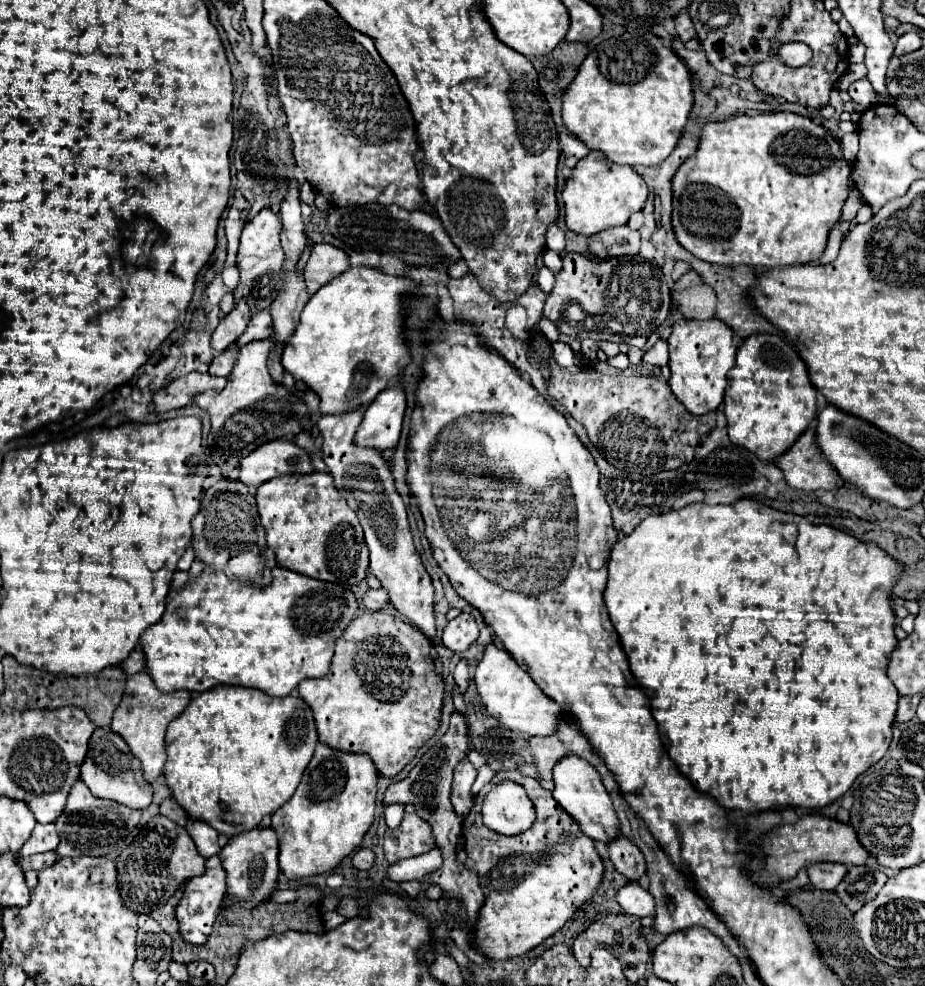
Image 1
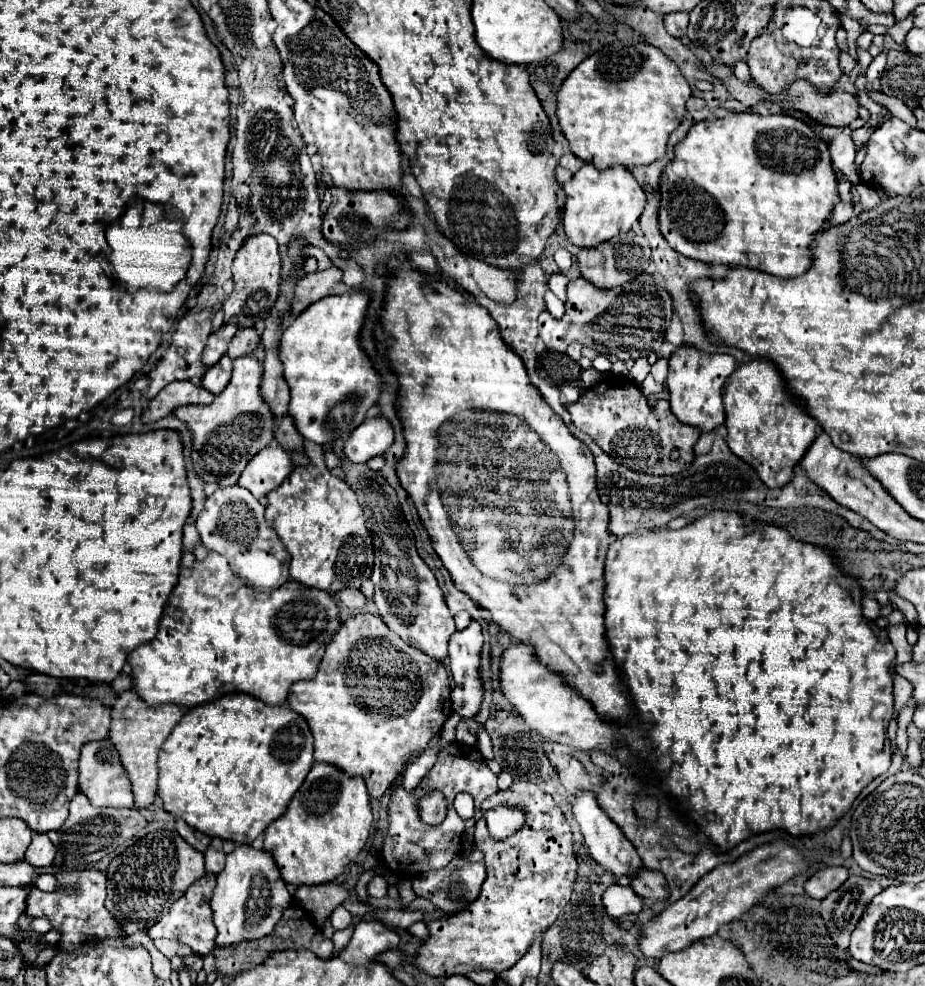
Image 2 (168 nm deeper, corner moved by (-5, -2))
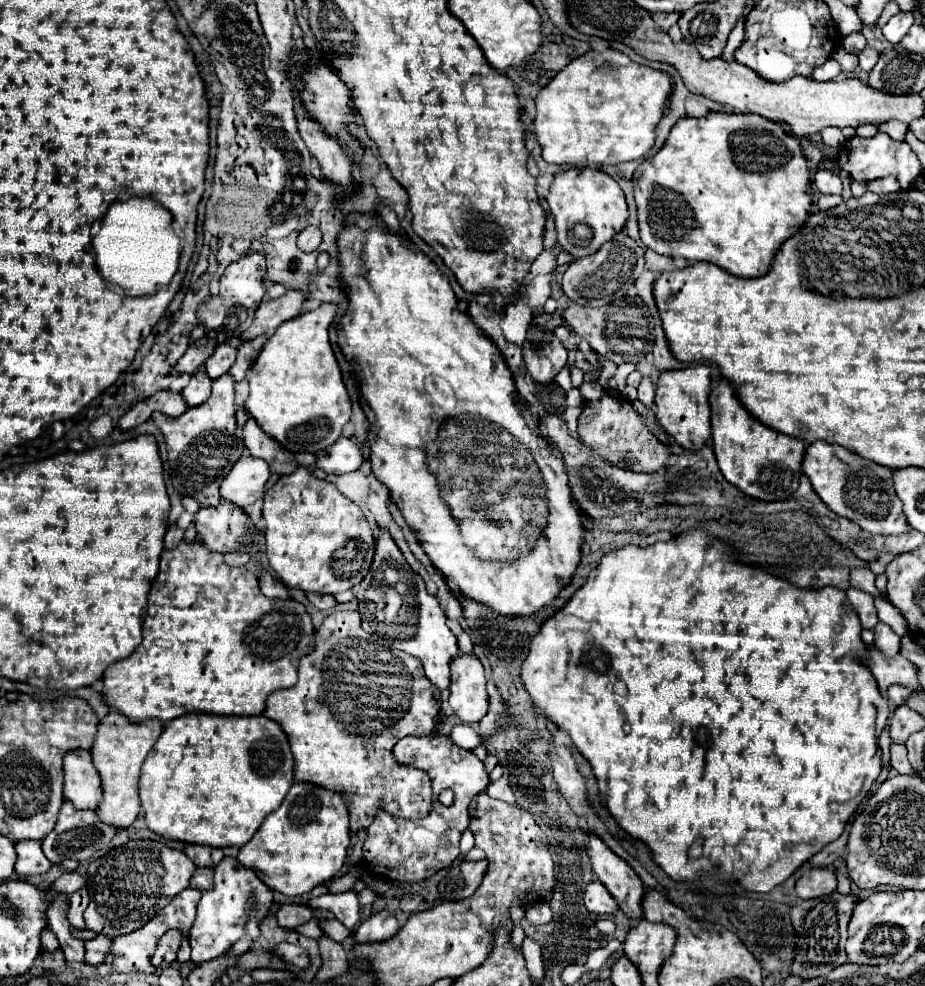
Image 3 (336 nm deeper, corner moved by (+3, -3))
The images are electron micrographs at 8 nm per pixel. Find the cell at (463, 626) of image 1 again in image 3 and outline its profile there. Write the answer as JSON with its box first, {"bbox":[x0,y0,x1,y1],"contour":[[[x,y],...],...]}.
{"bbox":[450,654,488,724],"contour":[[[462,654],[452,662],[450,670],[450,708],[464,724],[480,722],[488,712],[486,676],[480,660],[474,654]]]}

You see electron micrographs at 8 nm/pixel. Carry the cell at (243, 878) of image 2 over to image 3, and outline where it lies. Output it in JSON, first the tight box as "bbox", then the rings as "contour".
{"bbox":[190,858,272,966],"contour":[[[224,858],[214,866],[214,888],[204,892],[198,902],[198,914],[190,930],[190,960],[198,966],[228,952],[230,946],[242,938],[246,922],[250,918],[262,920],[272,902],[272,890],[252,870],[244,868],[236,858]]]}

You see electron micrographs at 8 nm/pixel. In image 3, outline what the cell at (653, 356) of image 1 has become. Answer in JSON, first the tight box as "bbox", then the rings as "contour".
{"bbox":[638,378,654,408],"contour":[[[642,378],[640,386],[638,386],[638,400],[646,408],[654,408],[654,384],[650,382],[650,378]]]}

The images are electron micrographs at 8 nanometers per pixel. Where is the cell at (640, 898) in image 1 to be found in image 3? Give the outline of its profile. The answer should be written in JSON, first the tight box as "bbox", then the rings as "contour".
{"bbox":[582,880,618,914],"contour":[[[598,880],[586,886],[582,900],[590,912],[596,912],[596,914],[616,914],[618,912],[616,900],[606,892],[606,888]]]}

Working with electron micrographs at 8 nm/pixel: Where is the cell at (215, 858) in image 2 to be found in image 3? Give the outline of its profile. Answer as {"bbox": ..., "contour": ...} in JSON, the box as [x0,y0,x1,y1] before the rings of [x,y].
{"bbox":[190,868,214,890],"contour":[[[198,868],[190,880],[190,888],[198,890],[210,890],[214,886],[212,882],[212,870],[210,868]]]}

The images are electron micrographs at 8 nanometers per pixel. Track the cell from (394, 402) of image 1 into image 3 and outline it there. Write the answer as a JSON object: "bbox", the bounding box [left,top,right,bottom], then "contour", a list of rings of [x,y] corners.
{"bbox":[316,438,364,476],"contour":[[[340,438],[336,444],[328,448],[324,456],[316,460],[316,466],[326,474],[342,476],[346,472],[354,472],[364,462],[360,448],[352,442],[352,438]]]}

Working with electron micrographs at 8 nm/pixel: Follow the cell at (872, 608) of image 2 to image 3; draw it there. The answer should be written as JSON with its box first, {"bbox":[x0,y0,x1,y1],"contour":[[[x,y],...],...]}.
{"bbox":[850,568,880,596],"contour":[[[854,568],[852,572],[850,572],[850,584],[854,586],[854,588],[858,588],[858,590],[864,590],[864,592],[868,592],[868,594],[872,594],[872,596],[878,596],[880,592],[878,592],[878,588],[874,586],[874,574],[872,574],[872,570],[870,568]]]}

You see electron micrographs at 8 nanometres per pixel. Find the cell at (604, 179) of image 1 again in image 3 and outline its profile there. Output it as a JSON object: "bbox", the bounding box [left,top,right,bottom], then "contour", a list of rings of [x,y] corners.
{"bbox":[546,168,628,258],"contour":[[[570,168],[558,172],[546,196],[546,202],[556,220],[558,244],[574,258],[594,254],[604,242],[612,240],[612,236],[622,230],[628,218],[628,206],[622,188],[614,178],[596,168]]]}

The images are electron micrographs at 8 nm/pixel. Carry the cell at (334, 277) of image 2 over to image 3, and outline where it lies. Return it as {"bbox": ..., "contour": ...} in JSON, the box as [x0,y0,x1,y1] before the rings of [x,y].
{"bbox":[240,290,304,342],"contour":[[[288,290],[284,296],[280,296],[276,300],[262,302],[250,328],[246,328],[246,332],[242,332],[240,342],[250,342],[262,334],[268,334],[268,332],[276,330],[280,324],[284,324],[286,320],[298,316],[302,310],[302,302],[304,302],[304,294],[298,290]]]}

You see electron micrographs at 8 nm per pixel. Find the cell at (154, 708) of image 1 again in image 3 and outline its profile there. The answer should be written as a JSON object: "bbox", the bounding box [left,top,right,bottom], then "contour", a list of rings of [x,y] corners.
{"bbox":[92,712,162,830],"contour":[[[108,712],[98,724],[98,734],[92,746],[92,762],[102,780],[102,800],[96,808],[96,814],[102,822],[112,824],[116,830],[130,828],[130,824],[140,814],[140,798],[138,798],[138,776],[142,762],[154,742],[162,732],[162,722],[146,720],[142,724],[132,724],[126,716],[118,712]]]}

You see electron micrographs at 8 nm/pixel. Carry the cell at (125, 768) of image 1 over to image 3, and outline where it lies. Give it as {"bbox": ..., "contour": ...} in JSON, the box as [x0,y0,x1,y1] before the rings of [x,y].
{"bbox":[64,750,102,810],"contour":[[[88,750],[66,752],[66,756],[64,756],[64,796],[78,810],[96,810],[96,806],[102,798],[102,786],[100,786],[100,776],[94,770],[92,756]]]}

